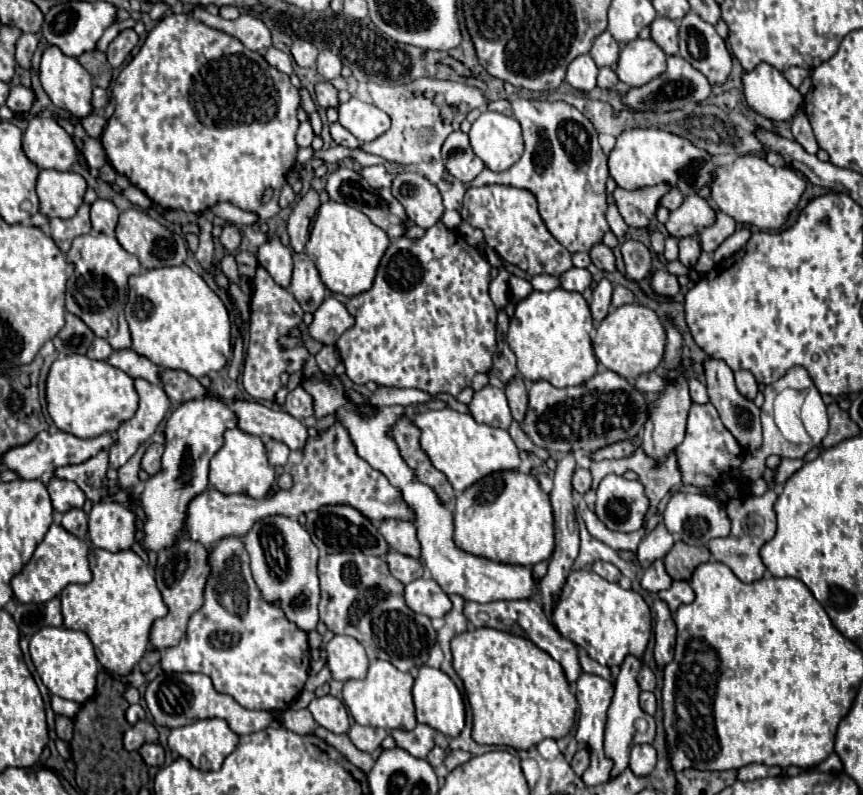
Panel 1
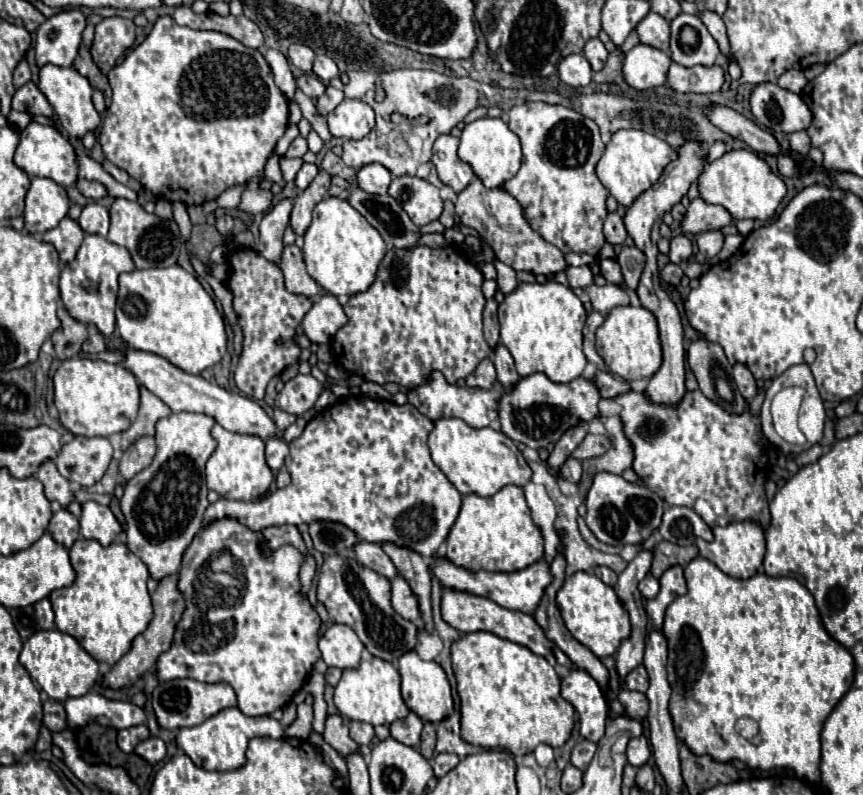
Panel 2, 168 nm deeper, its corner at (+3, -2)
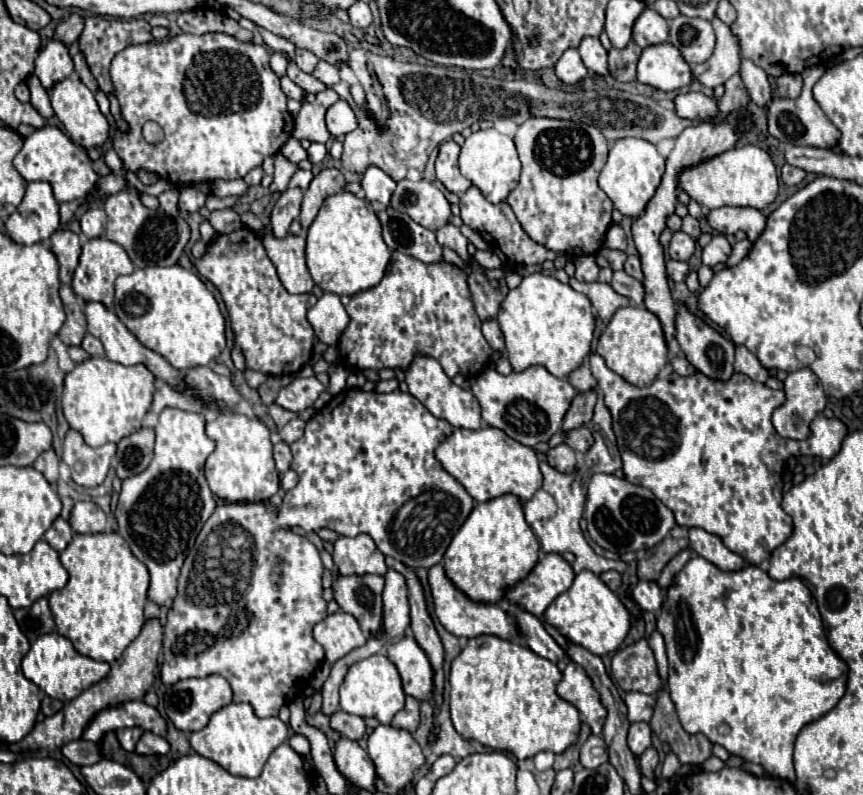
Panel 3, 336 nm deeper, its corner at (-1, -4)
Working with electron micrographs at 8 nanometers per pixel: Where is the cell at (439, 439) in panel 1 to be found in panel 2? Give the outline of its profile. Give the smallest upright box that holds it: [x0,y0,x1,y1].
[427,419,531,497]

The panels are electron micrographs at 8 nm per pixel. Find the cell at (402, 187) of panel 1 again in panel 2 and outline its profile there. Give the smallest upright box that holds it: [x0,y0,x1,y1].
[389,177,443,227]

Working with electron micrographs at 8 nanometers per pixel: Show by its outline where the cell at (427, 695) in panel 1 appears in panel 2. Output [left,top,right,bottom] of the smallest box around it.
[399,651,453,723]

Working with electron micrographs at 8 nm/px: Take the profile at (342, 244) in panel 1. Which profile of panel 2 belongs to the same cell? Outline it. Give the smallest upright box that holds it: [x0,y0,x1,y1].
[303,197,385,295]

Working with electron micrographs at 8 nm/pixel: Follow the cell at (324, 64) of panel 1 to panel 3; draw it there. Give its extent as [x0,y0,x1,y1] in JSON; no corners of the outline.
[313,61,339,87]

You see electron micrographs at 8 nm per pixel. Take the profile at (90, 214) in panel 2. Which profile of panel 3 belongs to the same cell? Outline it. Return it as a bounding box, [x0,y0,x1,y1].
[79,207,107,239]

